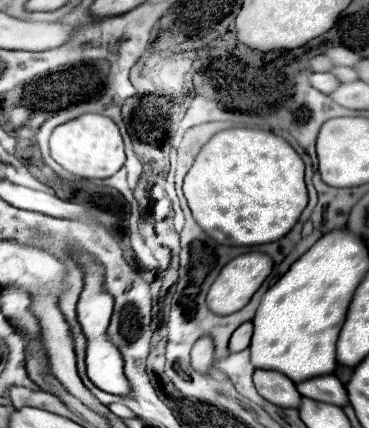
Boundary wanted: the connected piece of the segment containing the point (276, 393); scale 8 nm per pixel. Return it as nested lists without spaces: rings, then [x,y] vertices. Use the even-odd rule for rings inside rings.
[[[255,370],[253,382],[255,382],[257,392],[265,400],[269,400],[281,408],[297,408],[297,404],[301,402],[301,394],[297,392],[295,384],[281,372]]]

